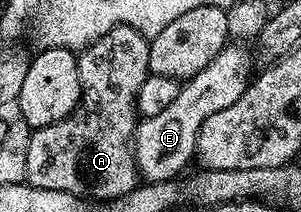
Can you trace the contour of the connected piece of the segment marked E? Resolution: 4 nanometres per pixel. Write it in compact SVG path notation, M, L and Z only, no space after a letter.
M229 44L222 52L218 52L218 56L214 56L214 60L206 64L206 68L202 68L202 72L198 72L181 85L177 98L159 116L150 116L137 121L132 153L136 155L136 168L144 182L165 182L171 178L181 177L189 169L188 161L196 158L198 132L202 124L206 124L206 116L214 116L214 112L222 112L222 108L230 108L230 104L234 104L234 100L238 100L238 96L244 94L244 89L248 87L250 81L250 73L248 74L250 54L240 46L243 45Z

